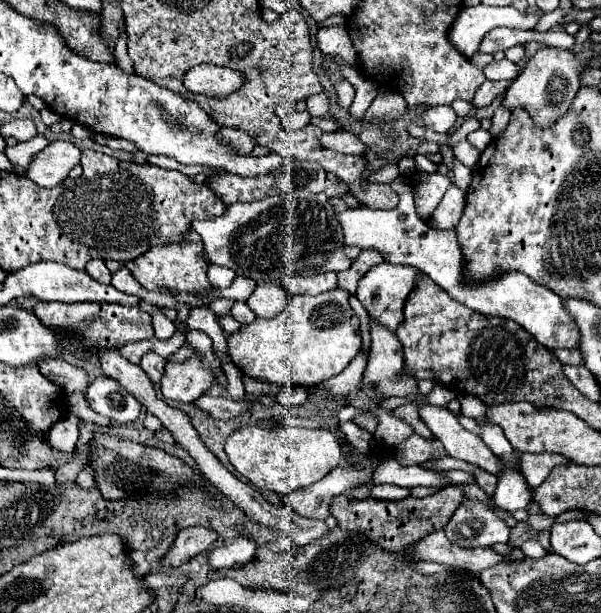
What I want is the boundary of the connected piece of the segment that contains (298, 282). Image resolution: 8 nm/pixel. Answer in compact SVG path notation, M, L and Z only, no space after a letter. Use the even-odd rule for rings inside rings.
M321 273L315 277L301 277L289 275L283 279L283 289L289 297L293 295L321 295L327 291L337 289L337 275L335 273Z

